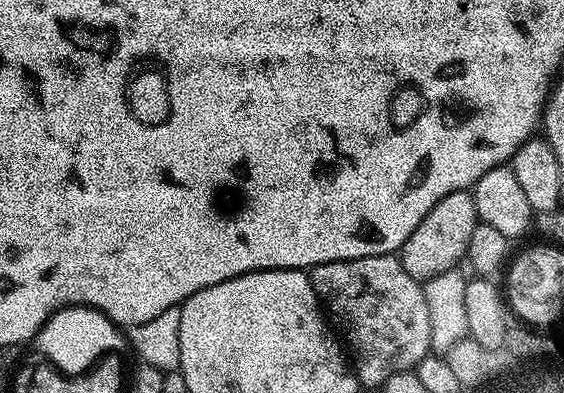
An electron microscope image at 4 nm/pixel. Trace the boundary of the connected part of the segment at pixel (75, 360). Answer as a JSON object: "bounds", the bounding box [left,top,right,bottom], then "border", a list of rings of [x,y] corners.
{"bounds":[38,306,126,375],"border":[[[69,306],[66,309],[61,309],[59,312],[55,313],[54,316],[48,320],[47,324],[43,326],[38,334],[38,342],[40,341],[40,349],[41,351],[47,356],[45,357],[55,368],[59,369],[62,373],[66,375],[80,375],[84,372],[87,372],[98,360],[101,360],[106,354],[118,353],[121,352],[120,349],[123,347],[125,348],[126,345],[126,337],[125,334],[119,329],[119,326],[116,325],[115,322],[109,320],[104,313],[100,310],[96,309],[89,309],[88,306]]]}

